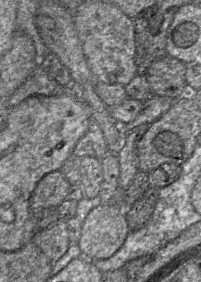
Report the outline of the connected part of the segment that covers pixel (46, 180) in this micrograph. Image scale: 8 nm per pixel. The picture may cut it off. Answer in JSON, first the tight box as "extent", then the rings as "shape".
{"extent":[29,170,70,211],"shape":[[[60,170],[44,175],[37,183],[29,199],[31,211],[48,207],[57,208],[61,202],[67,199],[70,186]]]}

